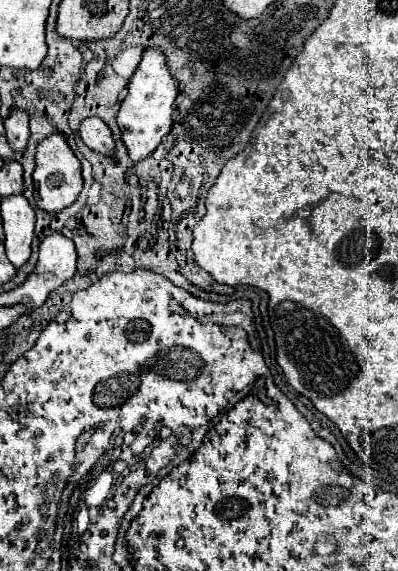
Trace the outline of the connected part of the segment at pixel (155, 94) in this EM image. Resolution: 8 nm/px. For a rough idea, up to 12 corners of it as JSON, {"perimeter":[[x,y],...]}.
{"perimeter":[[151,48],[117,114],[133,162],[155,152],[173,124],[177,82]]}

